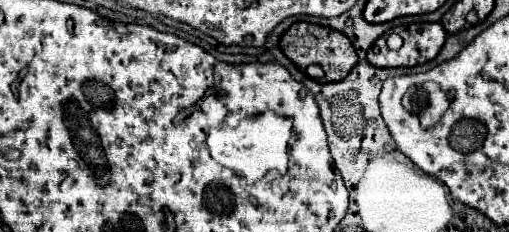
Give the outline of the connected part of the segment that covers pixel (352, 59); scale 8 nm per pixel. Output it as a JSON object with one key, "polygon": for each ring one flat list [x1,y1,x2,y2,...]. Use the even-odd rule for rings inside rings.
{"polygon":[[294,23,280,39,280,47,284,51,284,55,296,63,296,67,300,71,306,71,308,65,320,65,324,69,324,81,340,81,344,79,354,65,358,63,358,55,356,49,352,45,352,41,330,27,322,27,322,25,314,25,314,23]]}

